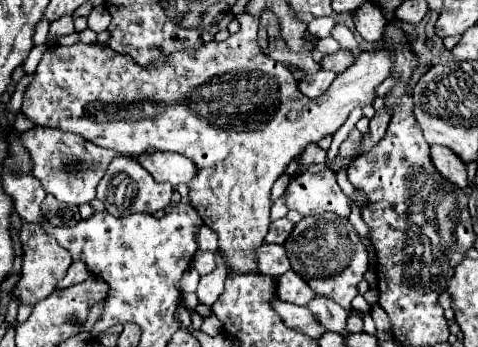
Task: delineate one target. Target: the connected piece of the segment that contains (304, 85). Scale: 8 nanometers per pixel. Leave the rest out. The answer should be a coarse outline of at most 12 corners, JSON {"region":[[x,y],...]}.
{"region":[[319,71],[299,81],[299,91],[315,99],[329,89],[333,71]]}

